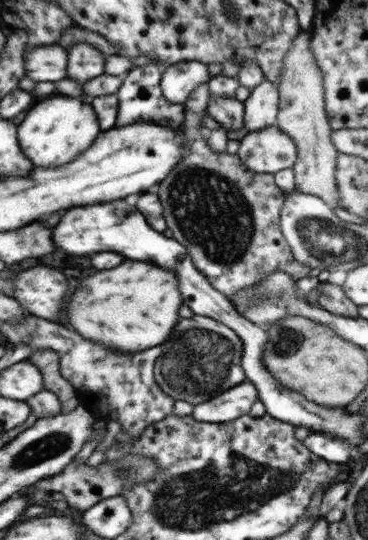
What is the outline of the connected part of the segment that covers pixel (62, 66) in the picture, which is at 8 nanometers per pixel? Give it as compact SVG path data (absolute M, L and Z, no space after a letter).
M60 45L39 46L23 54L26 74L36 82L58 82L66 78L68 49Z

